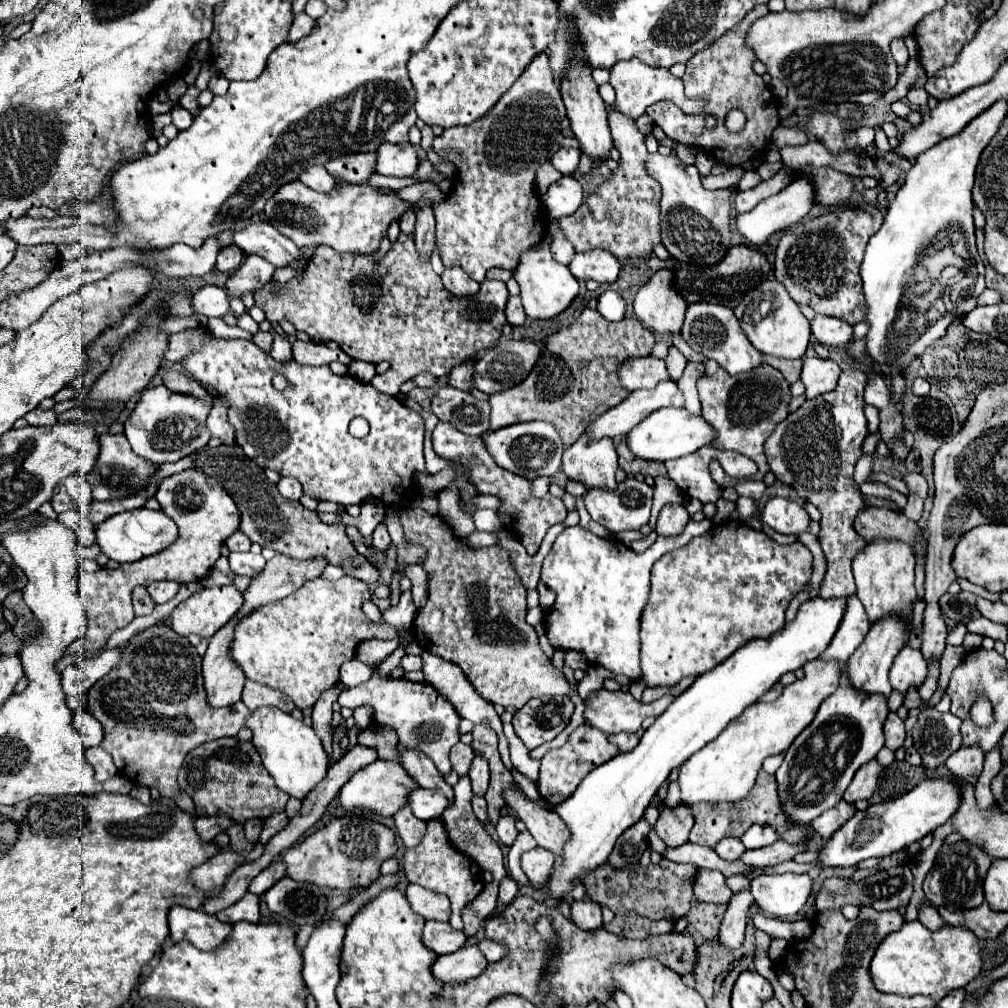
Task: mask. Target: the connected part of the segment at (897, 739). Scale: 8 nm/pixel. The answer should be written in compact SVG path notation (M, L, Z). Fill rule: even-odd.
M889 713L883 731L885 731L885 747L889 747L893 751L903 747L903 741L905 741L905 721L897 713Z

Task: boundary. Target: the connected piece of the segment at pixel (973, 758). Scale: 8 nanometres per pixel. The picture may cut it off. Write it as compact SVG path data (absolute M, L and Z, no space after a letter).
M961 747L947 759L947 767L951 769L951 773L955 773L955 777L971 785L979 781L983 763L985 763L985 755L981 749L975 749L975 747Z

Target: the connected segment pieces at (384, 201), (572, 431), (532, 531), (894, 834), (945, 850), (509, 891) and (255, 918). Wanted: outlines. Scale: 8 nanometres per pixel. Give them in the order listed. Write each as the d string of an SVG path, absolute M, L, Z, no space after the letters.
M291 181L279 189L277 209L273 209L273 217L267 221L297 247L331 245L337 251L373 253L379 249L381 235L387 231L389 223L399 219L407 207L409 205L397 195L381 195L379 189L369 185L337 185L331 193L317 193L307 189L301 181Z
M583 309L575 323L563 327L543 341L541 355L525 381L489 395L489 429L497 431L521 421L543 419L555 425L565 445L573 445L581 437L583 425L587 425L591 417L597 417L597 413L617 405L629 395L627 389L619 389L619 381L615 377L619 361L629 357L647 357L651 347L653 333L645 329L641 321L635 321L635 317L609 323L595 309Z
M437 423L433 431L433 449L439 457L453 461L453 465L461 471L461 475L479 491L479 493L489 493L501 499L501 505L497 509L497 517L503 523L503 527L523 543L529 555L535 555L539 551L539 545L547 533L549 527L555 523L565 521L567 509L561 499L555 497L533 497L531 493L531 479L521 477L517 473L511 473L495 463L491 453L487 451L483 437L469 437L459 433L455 427L447 423Z
M925 779L899 799L869 805L865 811L857 811L819 849L819 863L823 867L851 867L869 857L893 855L943 825L951 813L955 813L955 805L959 805L959 793L955 793L955 785L947 785L947 781Z
M969 841L943 845L935 859L933 869L927 873L927 877L923 881L923 891L929 899L929 903L935 907L947 907L951 911L979 907L985 901L983 881L985 881L987 869L991 867L991 861L993 859L987 855L985 849L981 849Z
M505 877L503 883L499 885L499 897L497 897L497 911L503 911L515 897L517 897L517 889L519 885L511 879L511 877Z
M247 893L243 899L239 899L237 903L233 903L231 907L223 909L217 913L219 921L227 921L227 923L239 923L239 921L249 921L249 923L259 923L259 897L253 893Z

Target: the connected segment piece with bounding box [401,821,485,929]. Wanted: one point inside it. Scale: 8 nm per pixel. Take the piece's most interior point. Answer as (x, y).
(434, 864)

